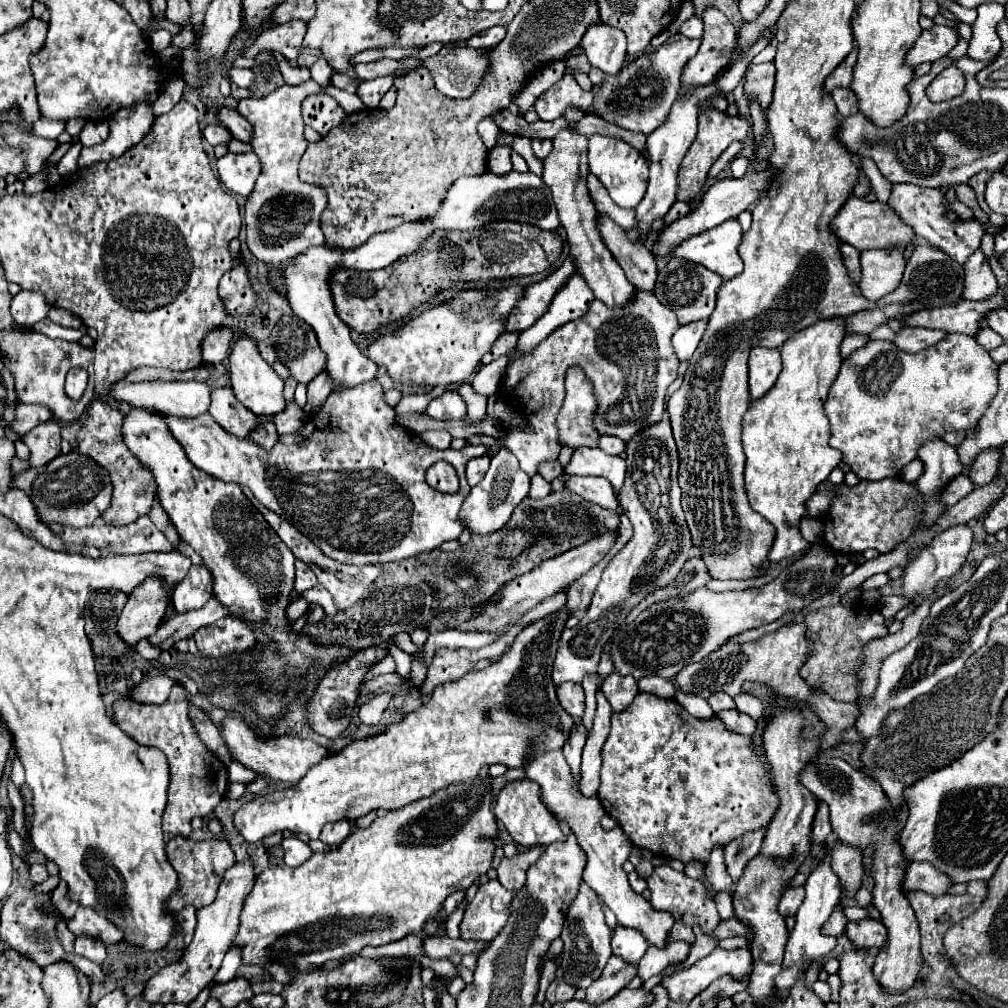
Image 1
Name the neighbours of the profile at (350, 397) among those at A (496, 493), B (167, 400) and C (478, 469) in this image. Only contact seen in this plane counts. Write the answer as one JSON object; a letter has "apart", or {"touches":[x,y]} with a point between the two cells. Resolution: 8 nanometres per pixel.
{"A":{"touches":[461,507]},"B":{"touches":[186,418]},"C":{"touches":[466,466]}}

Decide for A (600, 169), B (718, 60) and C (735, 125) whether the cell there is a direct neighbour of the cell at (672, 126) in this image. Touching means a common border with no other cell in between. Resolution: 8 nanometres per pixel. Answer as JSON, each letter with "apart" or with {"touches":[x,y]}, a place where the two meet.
{"A":{"touches":[646,187]},"B":{"touches":[695,89]},"C":{"touches":[685,155]}}

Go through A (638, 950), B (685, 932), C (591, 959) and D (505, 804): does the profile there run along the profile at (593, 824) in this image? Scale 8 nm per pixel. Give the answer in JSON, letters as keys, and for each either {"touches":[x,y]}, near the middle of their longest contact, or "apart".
{"A":{"touches":[635,930]},"B":{"touches":[670,931]},"C":{"touches":[592,889]},"D":{"touches":[541,798]}}

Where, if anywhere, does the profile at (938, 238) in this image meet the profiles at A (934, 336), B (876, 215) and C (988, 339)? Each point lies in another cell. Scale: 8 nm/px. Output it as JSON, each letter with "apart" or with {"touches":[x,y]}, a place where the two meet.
{"A":"apart","B":{"touches":[901,218]},"C":"apart"}

